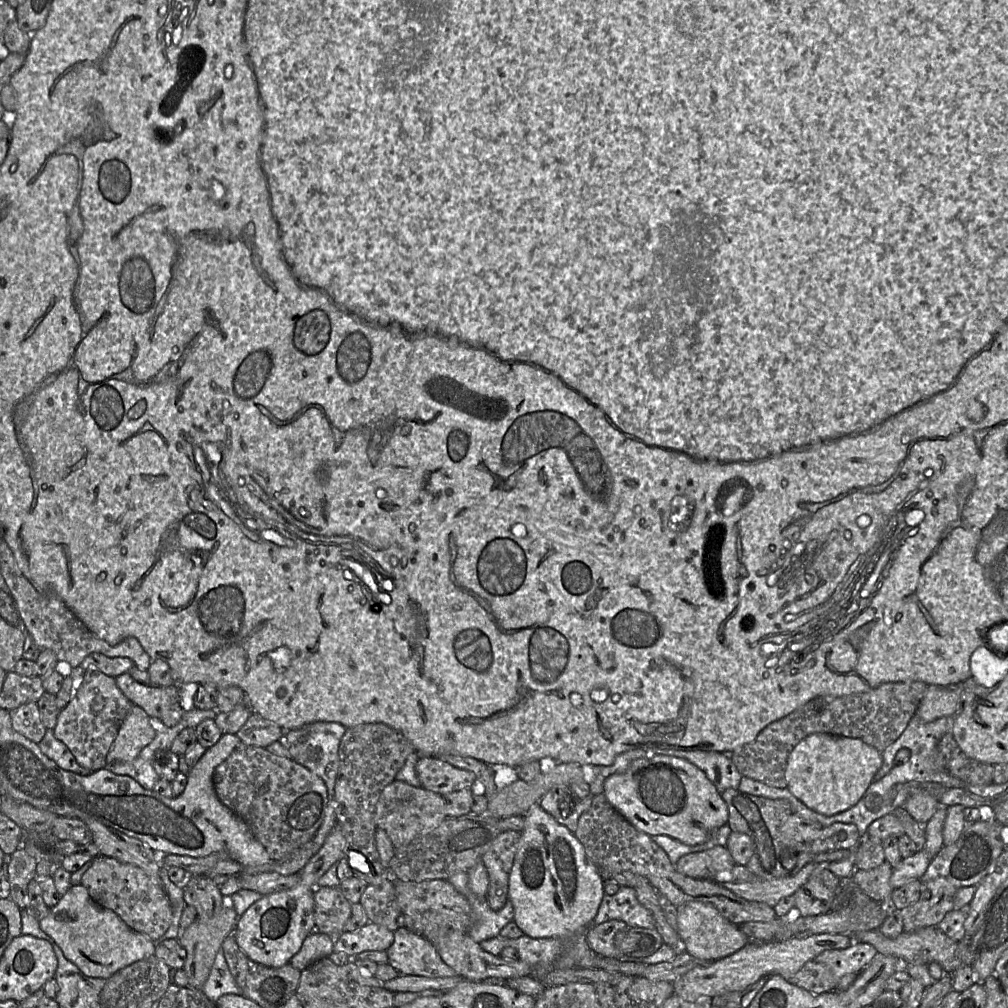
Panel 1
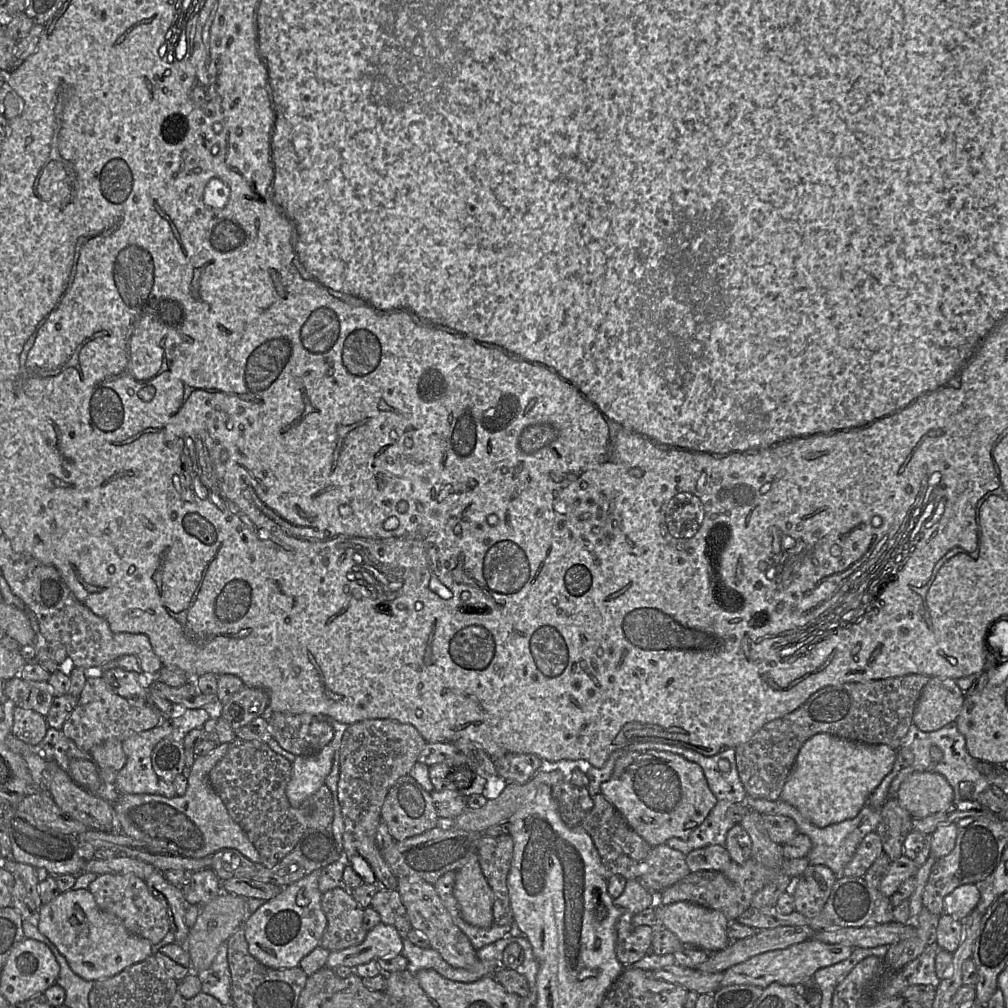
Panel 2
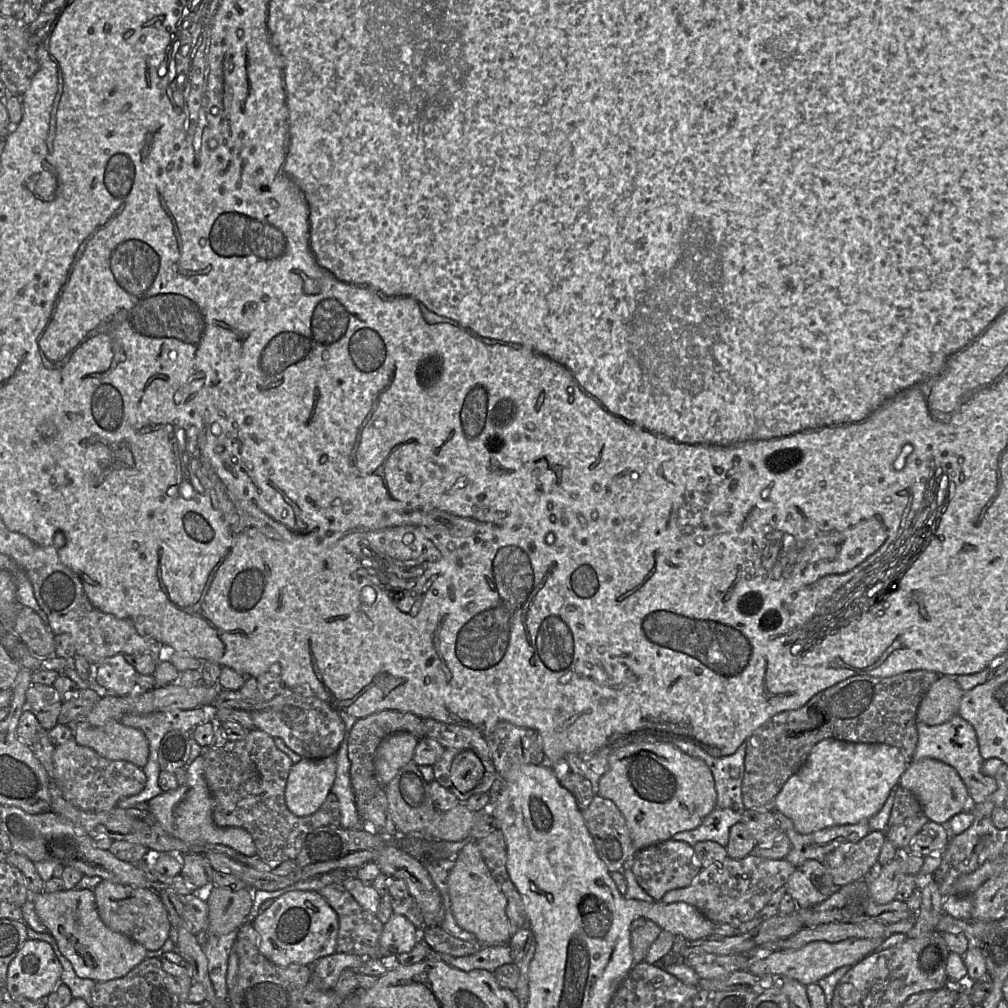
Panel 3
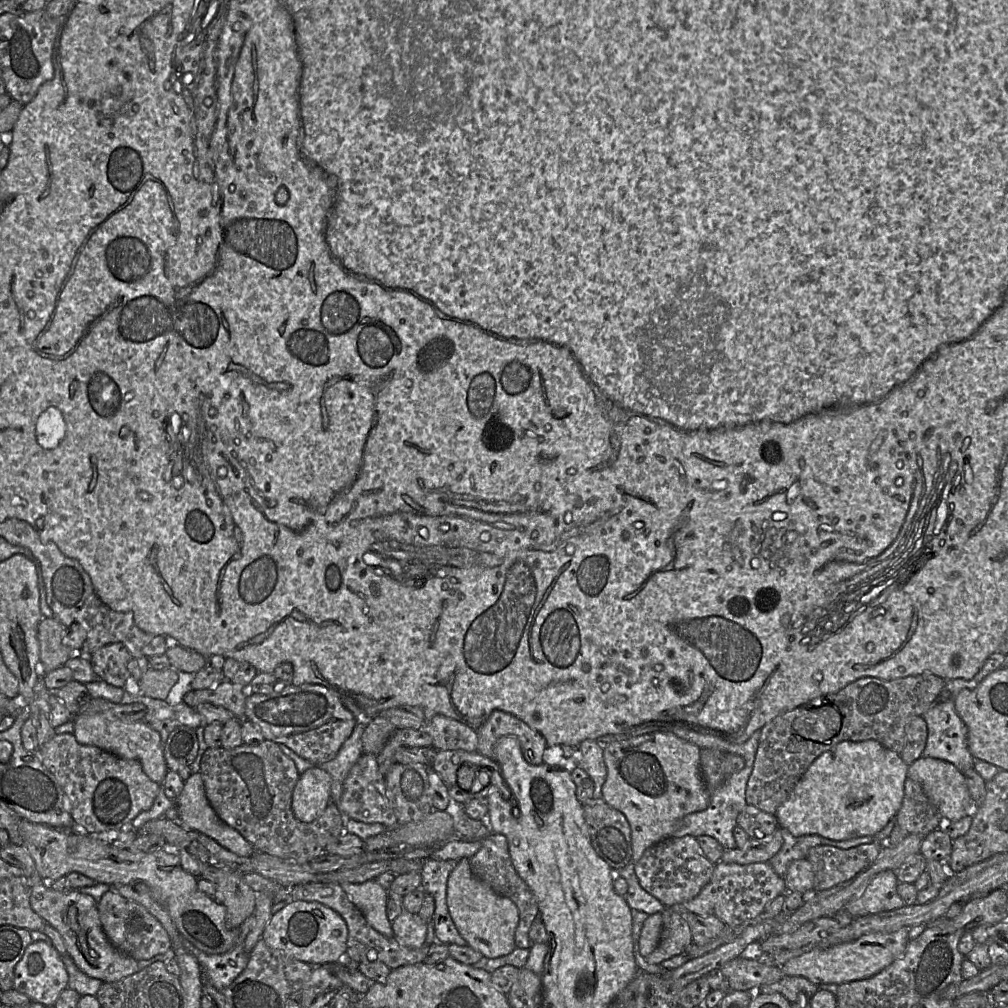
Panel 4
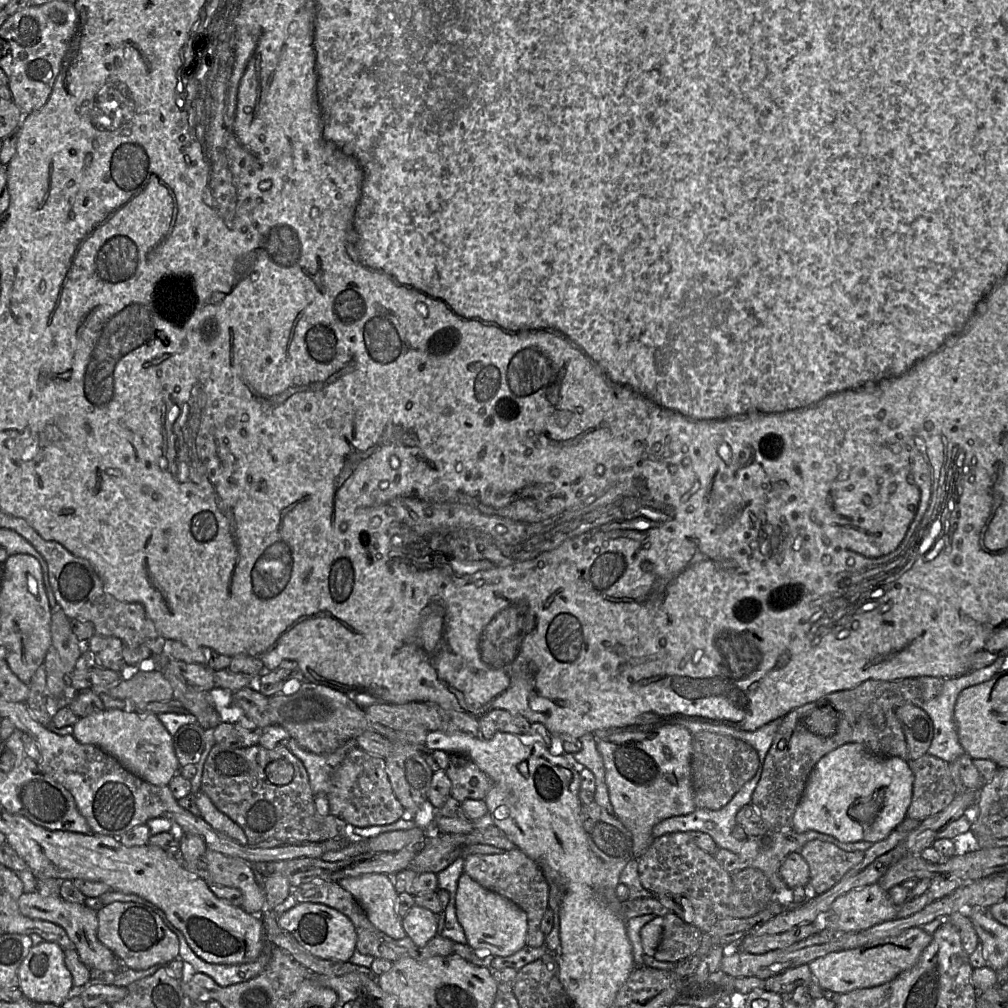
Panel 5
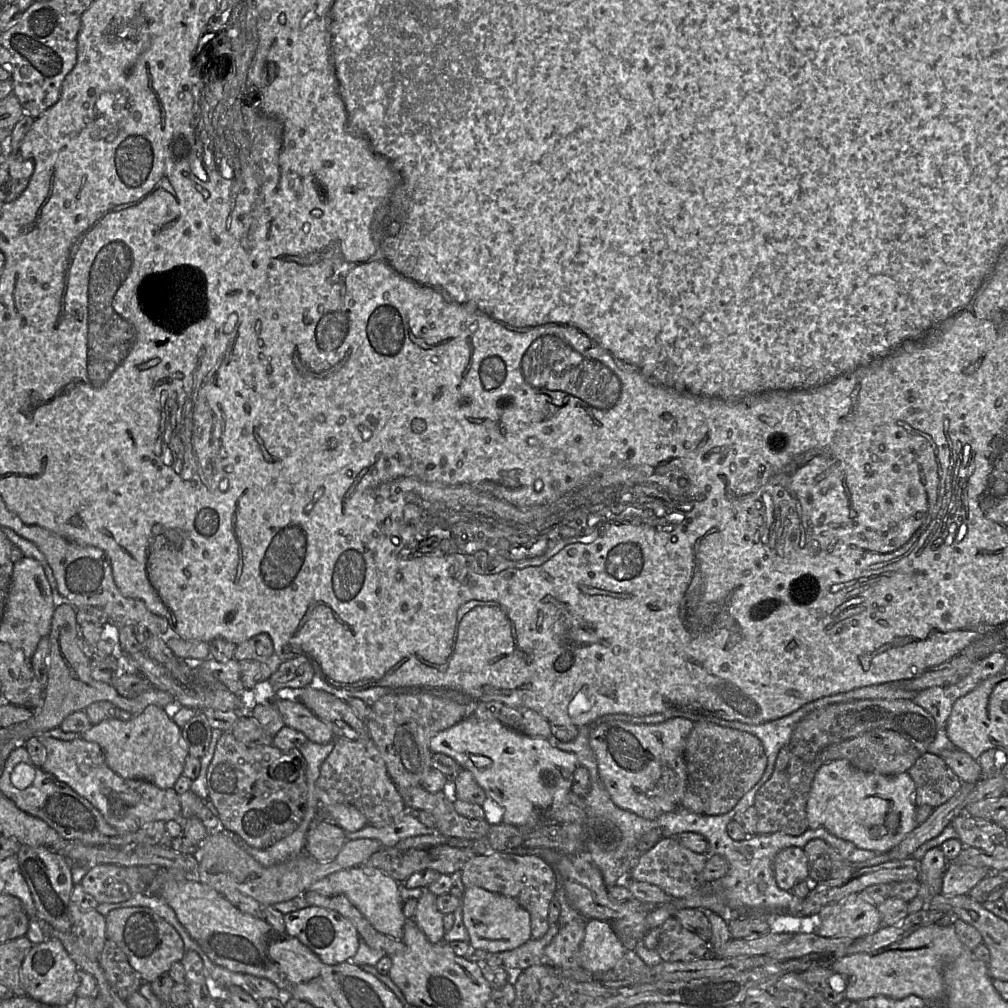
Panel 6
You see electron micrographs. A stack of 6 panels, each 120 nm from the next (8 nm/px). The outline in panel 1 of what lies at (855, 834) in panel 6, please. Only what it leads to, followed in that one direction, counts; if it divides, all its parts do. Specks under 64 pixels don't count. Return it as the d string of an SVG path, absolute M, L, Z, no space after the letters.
M814 733L801 740L788 757L787 788L810 809L832 816L848 810L862 798L882 763L882 752L860 739Z

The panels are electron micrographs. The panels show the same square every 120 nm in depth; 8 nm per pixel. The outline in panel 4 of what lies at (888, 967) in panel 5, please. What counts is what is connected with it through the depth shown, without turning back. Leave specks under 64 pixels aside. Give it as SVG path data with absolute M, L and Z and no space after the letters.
M904 927L890 933L871 933L857 940L841 943L828 948L814 947L801 956L795 957L780 966L786 976L801 976L815 985L836 984L863 980L879 973L901 957L909 939L911 927Z

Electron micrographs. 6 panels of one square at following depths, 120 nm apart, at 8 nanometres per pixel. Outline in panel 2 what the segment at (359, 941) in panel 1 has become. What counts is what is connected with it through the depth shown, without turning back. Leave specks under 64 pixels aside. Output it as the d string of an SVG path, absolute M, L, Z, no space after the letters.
M380 922L367 932L361 944L330 952L326 966L333 970L339 966L355 968L385 955L400 954L402 949L402 937L396 928Z

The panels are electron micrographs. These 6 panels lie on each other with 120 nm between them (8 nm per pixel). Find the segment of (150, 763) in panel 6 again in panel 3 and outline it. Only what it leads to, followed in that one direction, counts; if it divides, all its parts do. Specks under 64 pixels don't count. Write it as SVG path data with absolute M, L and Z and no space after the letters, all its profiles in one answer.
M110 721L99 727L86 722L76 723L74 738L77 744L91 748L100 756L112 761L127 761L139 768L143 768L149 757L149 744L145 734L138 729L125 726L121 721Z

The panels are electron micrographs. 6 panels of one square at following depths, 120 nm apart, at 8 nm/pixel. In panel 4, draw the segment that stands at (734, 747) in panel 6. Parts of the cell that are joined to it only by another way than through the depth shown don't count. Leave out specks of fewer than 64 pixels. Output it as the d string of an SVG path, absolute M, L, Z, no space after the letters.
M708 748L700 749L700 772L710 794L744 766L744 758L737 754Z

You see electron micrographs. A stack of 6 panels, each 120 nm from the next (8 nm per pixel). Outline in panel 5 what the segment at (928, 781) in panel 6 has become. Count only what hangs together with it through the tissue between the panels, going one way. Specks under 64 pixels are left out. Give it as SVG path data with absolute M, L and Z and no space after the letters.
M925 754L909 761L909 766L914 774L914 783L907 817L922 822L948 807L957 795L957 788L949 763L940 758Z

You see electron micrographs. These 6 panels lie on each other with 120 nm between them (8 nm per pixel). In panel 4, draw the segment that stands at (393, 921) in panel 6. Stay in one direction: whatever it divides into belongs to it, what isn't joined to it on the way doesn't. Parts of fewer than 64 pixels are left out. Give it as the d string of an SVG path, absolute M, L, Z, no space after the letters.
M375 880L341 883L340 886L372 928L387 938L393 938L391 922L386 912L388 890Z

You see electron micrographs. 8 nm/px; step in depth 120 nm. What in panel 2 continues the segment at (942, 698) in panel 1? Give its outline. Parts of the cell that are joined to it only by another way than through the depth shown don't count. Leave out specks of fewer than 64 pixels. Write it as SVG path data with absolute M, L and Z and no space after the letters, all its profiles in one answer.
M932 677L916 703L913 724L923 732L933 732L956 721L964 704L964 696L965 692L956 680Z

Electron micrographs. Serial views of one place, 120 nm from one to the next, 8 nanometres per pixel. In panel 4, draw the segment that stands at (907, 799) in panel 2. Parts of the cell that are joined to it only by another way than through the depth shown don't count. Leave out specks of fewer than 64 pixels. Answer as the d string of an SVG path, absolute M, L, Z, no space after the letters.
M922 756L909 765L908 778L922 786L944 823L959 821L973 811L965 776L954 764Z

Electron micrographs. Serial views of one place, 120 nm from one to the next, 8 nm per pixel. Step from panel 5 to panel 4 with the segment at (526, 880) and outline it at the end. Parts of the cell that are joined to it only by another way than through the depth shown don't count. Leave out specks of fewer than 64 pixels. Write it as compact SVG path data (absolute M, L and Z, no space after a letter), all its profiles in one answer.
M490 833L481 841L481 848L469 860L473 874L487 884L499 895L511 899L519 911L519 923L515 930L515 945L519 948L529 949L533 944L529 939L529 930L533 921L539 915L539 908L536 897L515 870L508 848L507 838L503 834Z

